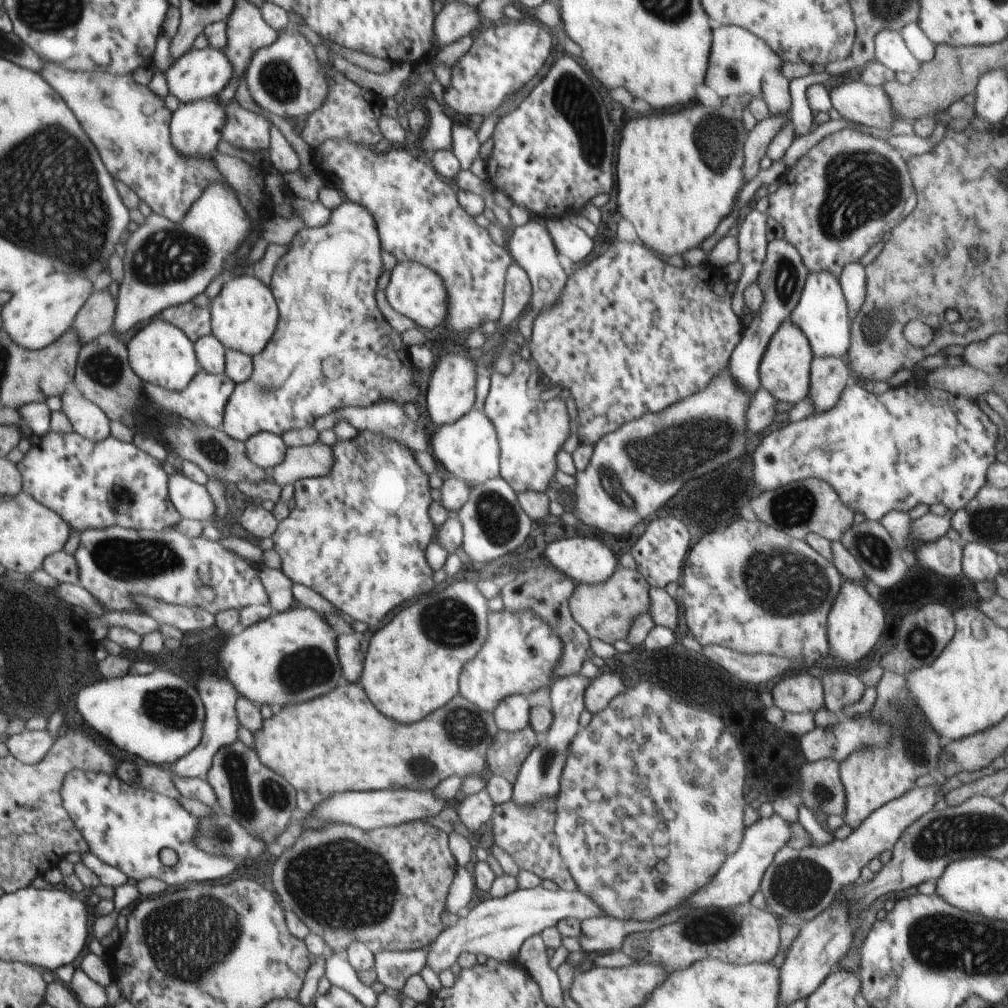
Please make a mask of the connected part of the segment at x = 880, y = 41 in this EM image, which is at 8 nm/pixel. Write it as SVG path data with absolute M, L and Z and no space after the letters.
M888 29L877 32L873 42L876 61L895 73L908 72L916 76L920 63L908 50L900 32Z

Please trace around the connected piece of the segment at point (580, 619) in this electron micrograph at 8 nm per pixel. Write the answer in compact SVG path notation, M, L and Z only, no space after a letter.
M618 565L615 573L600 584L576 584L569 607L574 620L586 630L591 638L613 645L616 640L625 640L631 620L649 610L651 586L637 570Z

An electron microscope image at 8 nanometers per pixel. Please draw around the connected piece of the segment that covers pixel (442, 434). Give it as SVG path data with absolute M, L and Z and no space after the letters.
M473 408L455 423L433 427L433 436L429 439L430 446L433 447L432 455L450 474L464 479L470 485L485 483L499 476L497 432L483 410L477 411Z

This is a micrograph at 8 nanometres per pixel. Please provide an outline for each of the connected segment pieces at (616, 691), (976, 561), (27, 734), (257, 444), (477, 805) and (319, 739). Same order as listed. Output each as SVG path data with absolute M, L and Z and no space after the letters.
M600 673L591 680L584 693L585 708L593 715L605 709L610 701L626 690L622 678L612 673Z
M969 542L963 544L961 565L963 574L976 584L978 581L994 581L1002 570L1003 562L988 545Z
M25 729L20 734L6 738L5 744L14 758L18 758L24 764L34 764L48 754L55 740L48 729Z
M268 431L253 435L245 441L245 447L248 458L268 472L285 459L288 448L281 435Z
M486 790L473 795L464 796L458 806L458 818L466 826L470 836L468 839L475 840L485 827L485 822L492 818L495 804Z
M349 682L344 684L344 686L338 684L332 692L322 695L321 697L303 703L294 703L278 707L272 717L264 719L262 728L253 732L253 736L254 750L260 760L272 770L272 772L283 776L284 780L287 780L294 787L297 794L296 800L298 808L300 808L302 812L309 814L320 801L329 799L338 793L390 790L390 788L394 790L398 788L425 791L426 789L434 789L442 780L446 780L446 778L450 778L450 776L457 775L463 779L468 775L482 775L484 766L486 765L486 751L497 732L498 728L493 714L485 710L480 710L478 705L472 704L460 694L456 695L452 700L449 700L442 708L438 708L436 712L432 712L430 716L426 716L424 720L419 720L414 724L398 724L398 722L388 720L386 716L382 716L382 714L370 704L370 700L366 698L364 689L360 684Z

